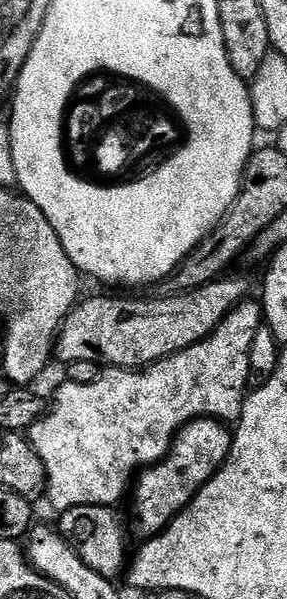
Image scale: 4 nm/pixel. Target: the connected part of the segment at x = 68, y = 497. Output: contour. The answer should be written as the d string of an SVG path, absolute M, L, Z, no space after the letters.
M246 299L226 315L210 337L144 369L109 367L97 376L95 383L62 380L45 416L27 430L28 439L47 471L45 493L57 511L88 505L116 506L116 501L130 492L140 470L157 464L169 454L173 438L184 425L200 417L212 417L222 423L236 422L249 389L251 343L261 324L260 304Z

